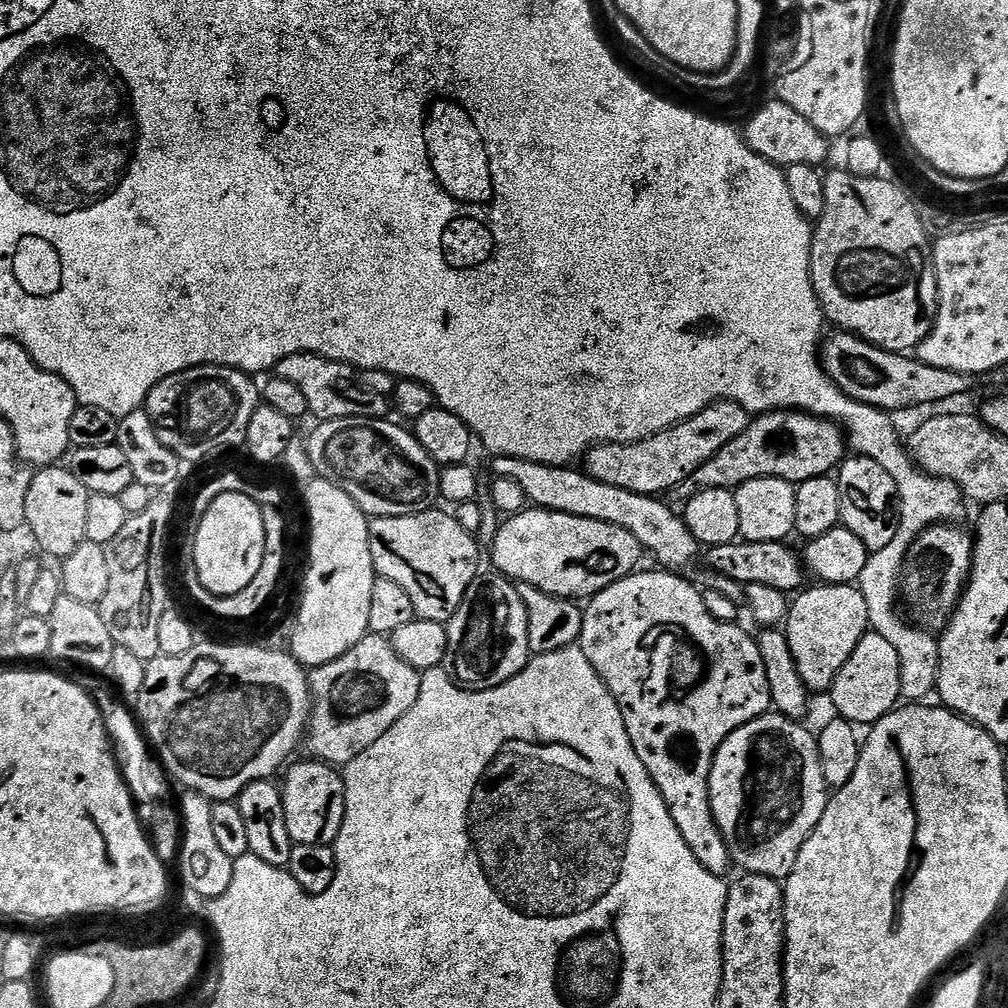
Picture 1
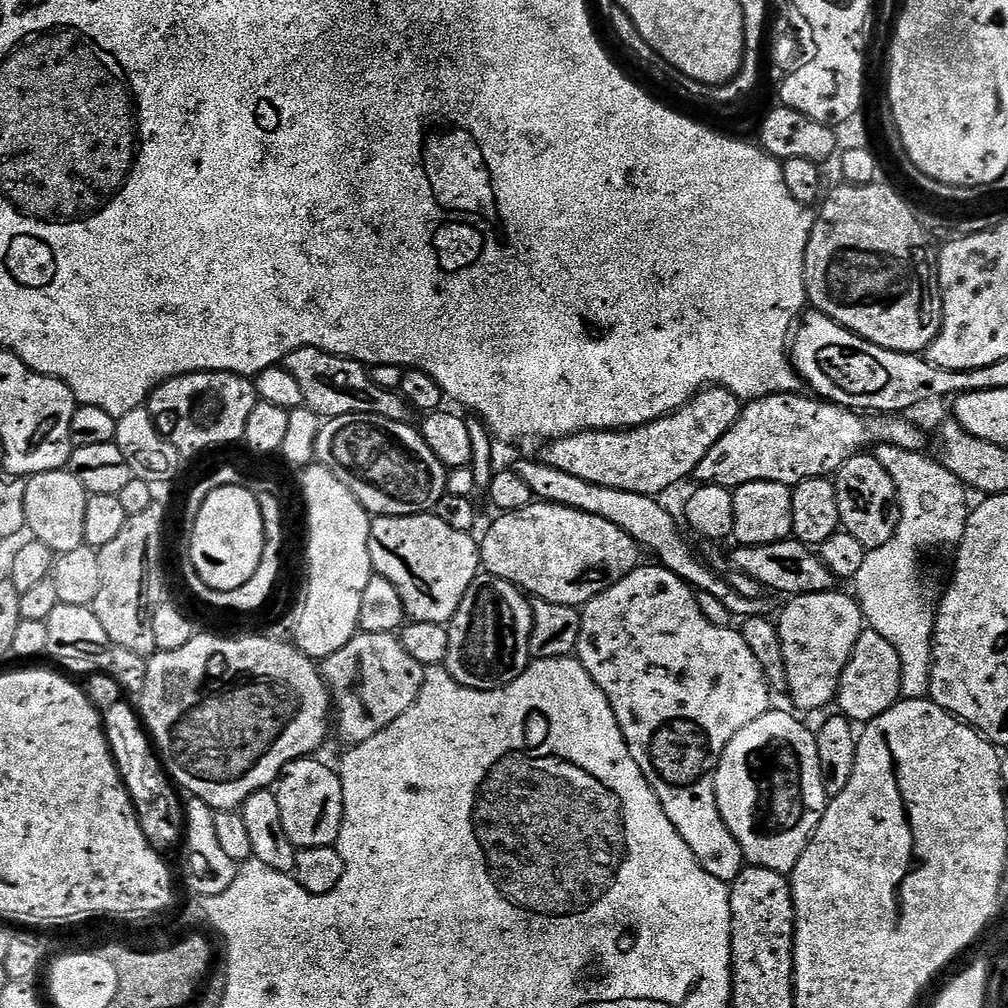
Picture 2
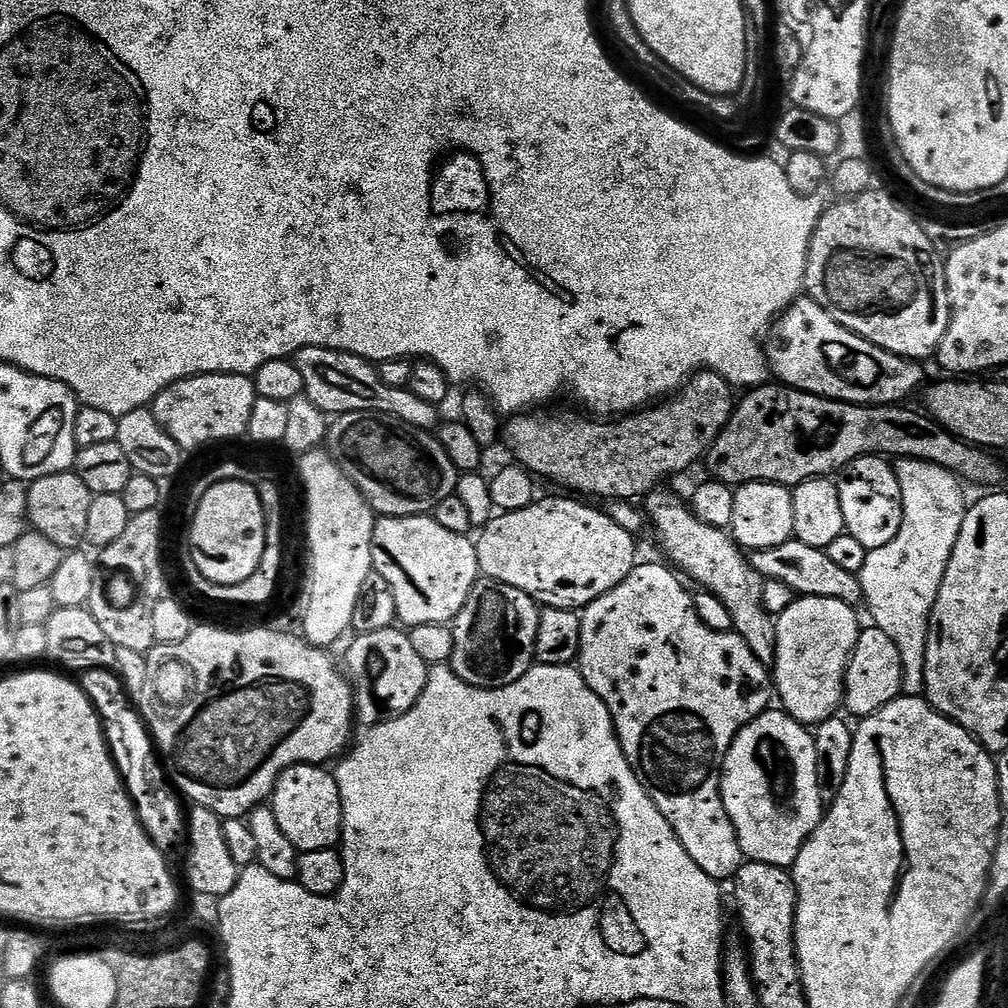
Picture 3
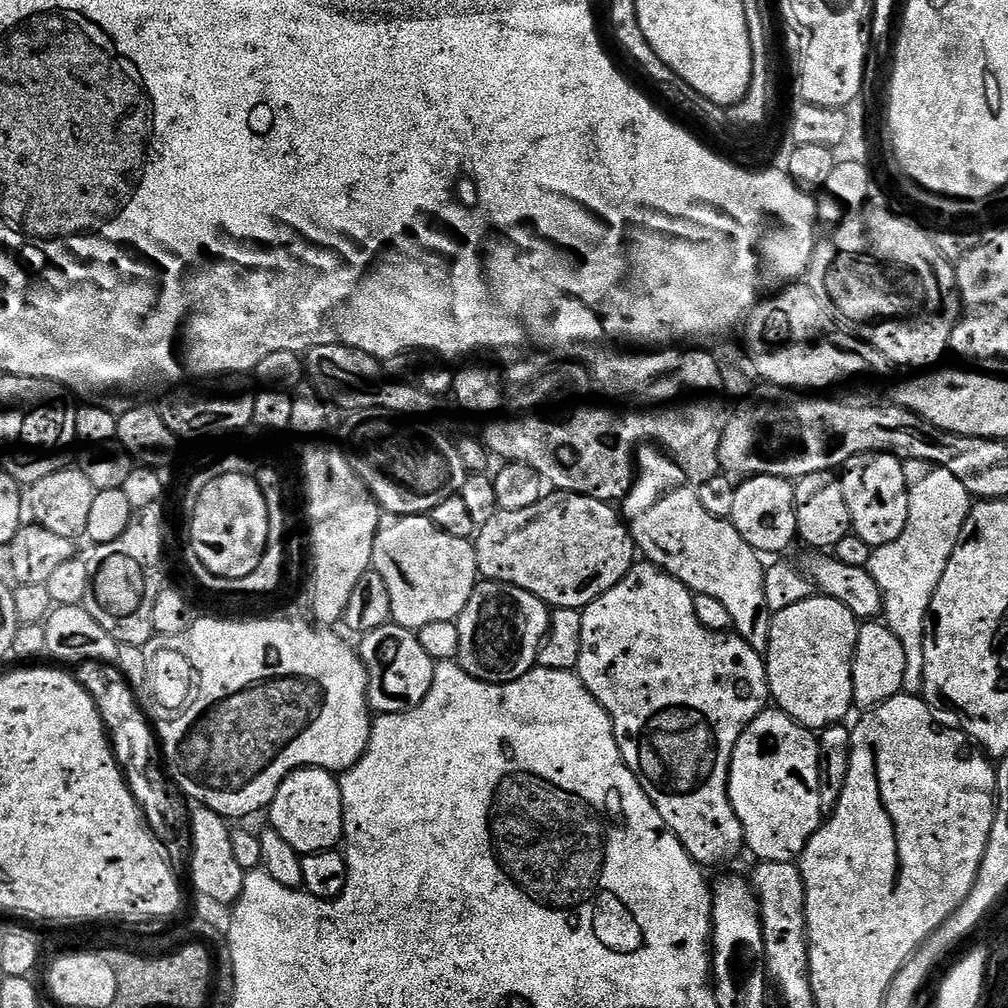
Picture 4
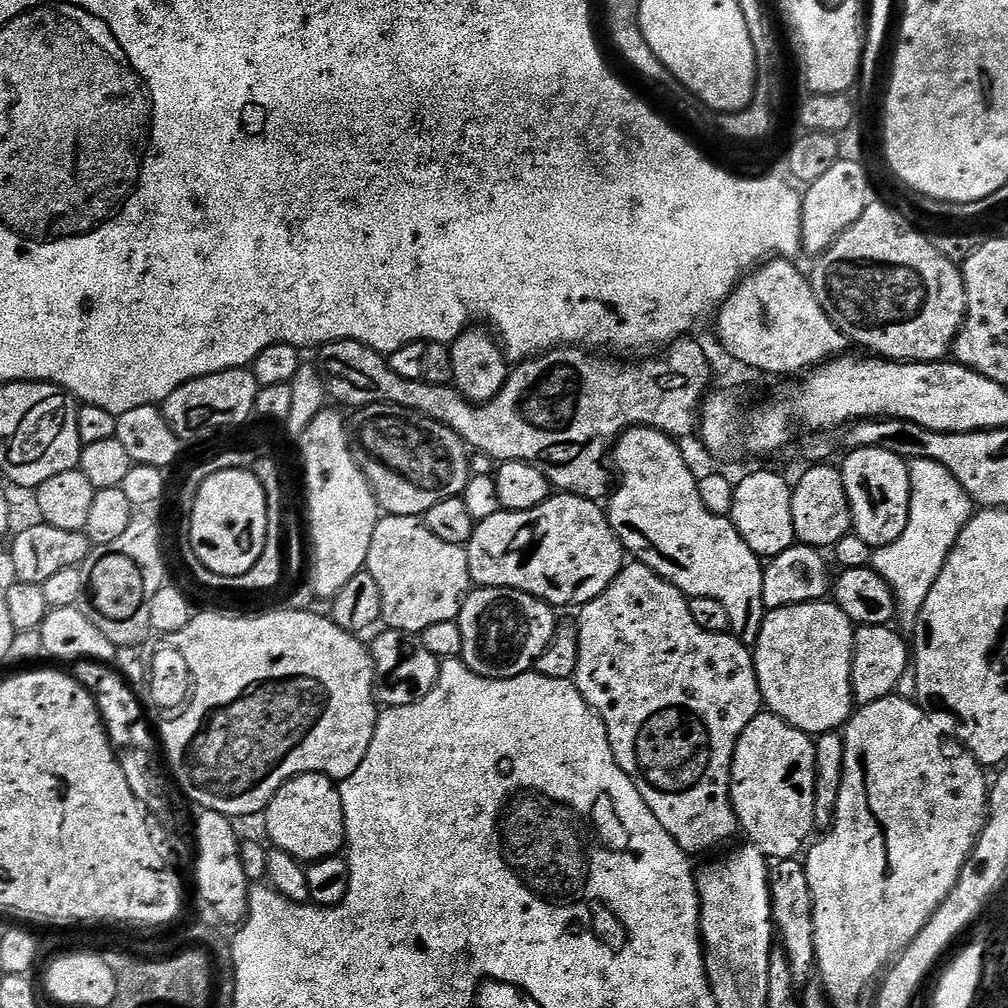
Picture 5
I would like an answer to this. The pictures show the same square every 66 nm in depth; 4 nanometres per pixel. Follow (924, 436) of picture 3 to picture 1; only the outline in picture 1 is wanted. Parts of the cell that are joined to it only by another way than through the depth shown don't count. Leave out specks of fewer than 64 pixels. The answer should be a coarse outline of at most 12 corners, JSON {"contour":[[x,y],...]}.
{"contour":[[806,412],[759,413],[676,489],[798,485],[839,469],[846,433]]}

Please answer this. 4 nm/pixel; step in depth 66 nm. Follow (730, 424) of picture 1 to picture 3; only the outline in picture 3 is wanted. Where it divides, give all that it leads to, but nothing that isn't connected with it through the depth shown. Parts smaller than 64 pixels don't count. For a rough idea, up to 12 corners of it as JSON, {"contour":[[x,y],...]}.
{"contour":[[697,372],[623,418],[529,410],[515,463],[603,502],[703,461],[733,385]]}

